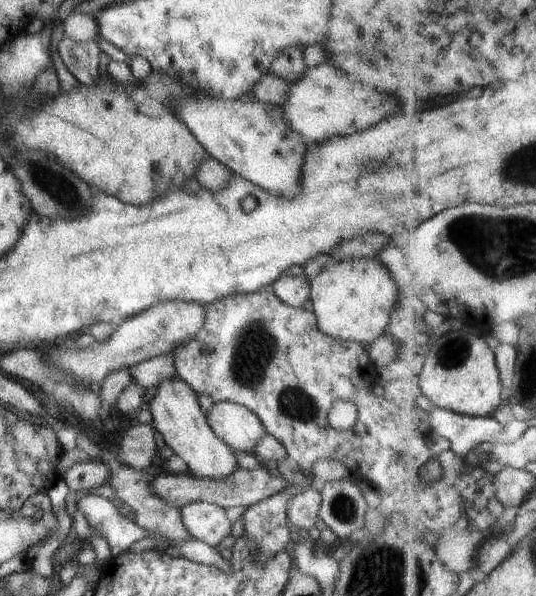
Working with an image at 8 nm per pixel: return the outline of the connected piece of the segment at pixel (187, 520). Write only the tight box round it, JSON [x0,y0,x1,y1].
[179,501,233,548]

